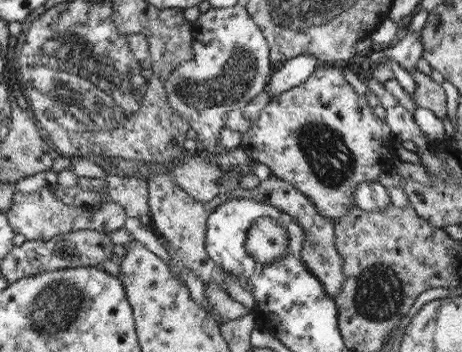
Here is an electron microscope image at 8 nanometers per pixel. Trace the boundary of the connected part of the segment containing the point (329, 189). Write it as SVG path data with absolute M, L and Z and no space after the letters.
M321 63L320 66L314 69L312 75L308 77L302 84L296 85L294 88L286 90L276 96L273 96L272 101L260 111L260 114L254 120L250 130L242 134L242 142L239 145L241 150L244 150L244 153L250 158L250 160L258 163L262 163L270 168L273 176L278 177L280 180L286 180L291 184L293 188L296 188L299 192L302 192L306 198L312 200L313 205L318 207L318 213L324 215L325 217L330 218L334 221L340 219L341 216L346 215L350 211L350 207L356 205L353 204L353 191L358 184L363 184L364 182L376 182L380 174L384 172L384 150L388 150L388 158L386 158L386 164L390 160L395 163L397 155L397 141L393 138L391 134L391 129L385 124L385 121L379 120L374 115L374 108L368 104L365 95L359 95L354 88L342 75L343 66L338 63Z

